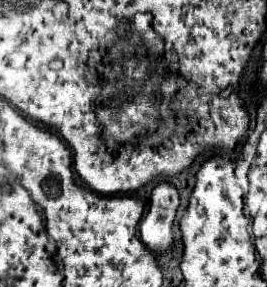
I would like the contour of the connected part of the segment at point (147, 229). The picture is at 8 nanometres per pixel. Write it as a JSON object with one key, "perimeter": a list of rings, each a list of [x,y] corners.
{"perimeter":[[[162,181],[154,187],[148,215],[140,223],[140,239],[156,255],[166,255],[174,247],[172,225],[178,205],[180,199],[174,185]]]}

